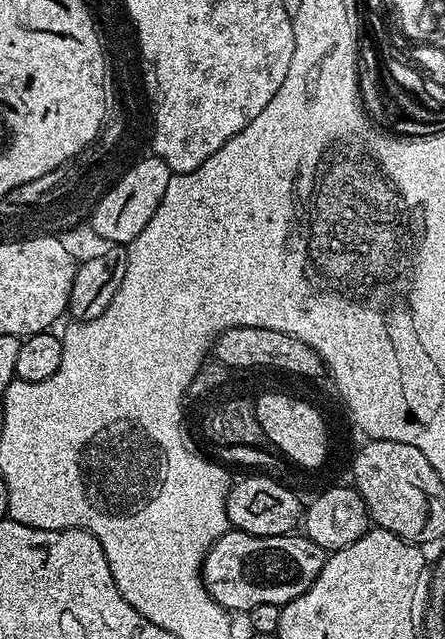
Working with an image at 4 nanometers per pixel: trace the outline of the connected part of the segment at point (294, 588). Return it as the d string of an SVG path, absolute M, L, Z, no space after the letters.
M228 529L203 559L203 584L207 592L228 612L250 613L257 605L277 605L301 597L317 581L328 552L302 533L257 537Z

